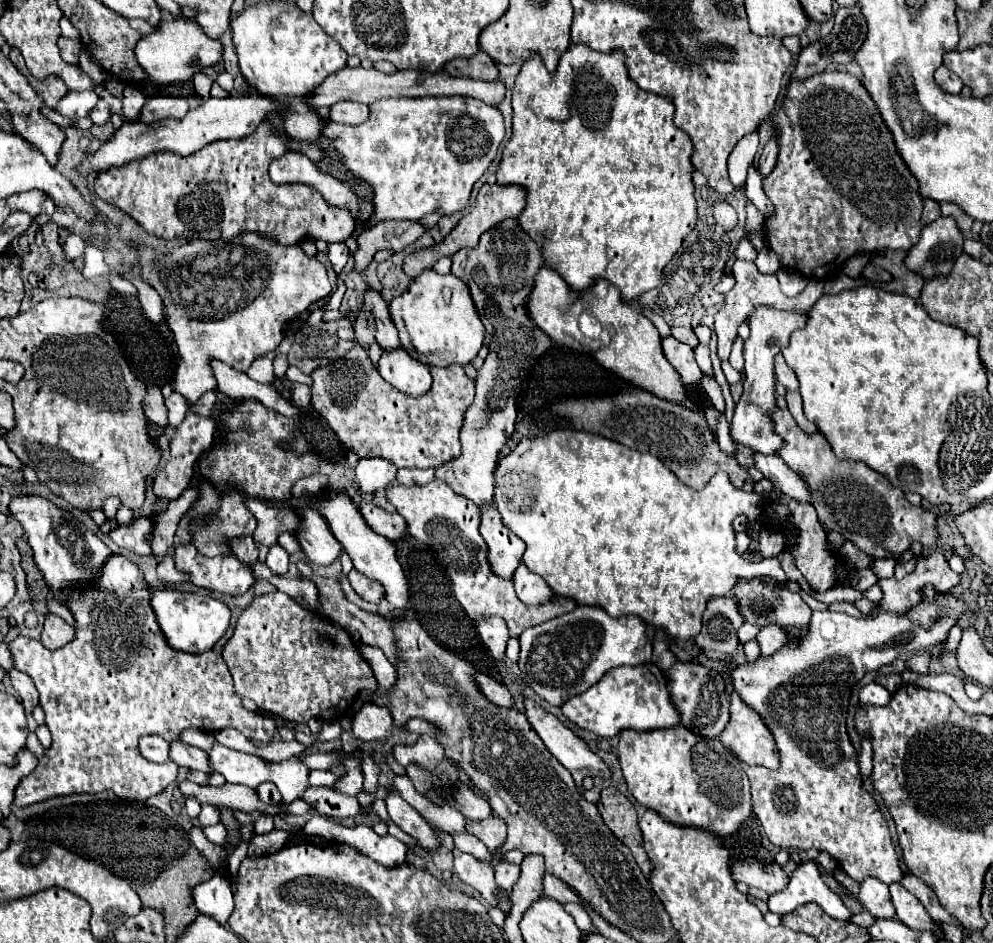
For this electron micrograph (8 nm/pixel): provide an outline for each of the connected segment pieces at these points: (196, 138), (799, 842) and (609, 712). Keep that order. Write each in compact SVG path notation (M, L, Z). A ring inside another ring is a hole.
M248 88L248 94L242 98L210 98L204 104L190 108L190 112L182 120L160 120L154 124L144 124L144 122L130 122L124 120L122 128L116 130L116 134L106 140L100 150L92 156L88 156L80 166L78 172L82 178L88 178L92 172L104 172L112 166L122 166L132 160L144 158L148 154L154 154L158 150L168 150L180 156L188 156L198 152L200 148L218 142L218 140L230 140L230 138L242 138L248 136L258 128L258 124L270 116L270 114L280 114L286 110L286 104L274 102L266 96L262 96L256 88Z
M942 592L934 598L934 602L920 602L916 604L914 608L906 610L906 612L878 612L876 616L872 618L852 618L852 616L846 616L846 614L838 614L838 612L830 612L830 610L814 610L814 616L812 616L812 624L806 632L806 636L802 636L798 642L794 644L786 644L782 646L780 650L776 650L772 656L760 656L756 658L754 662L744 662L742 666L734 668L732 670L732 686L734 686L734 692L740 696L740 700L750 706L752 710L756 710L760 714L760 718L764 720L764 724L768 726L768 730L772 732L774 740L776 740L776 748L780 752L780 768L775 771L764 768L762 766L749 766L746 770L748 778L750 778L751 784L751 800L754 804L754 814L758 816L758 820L762 822L764 826L764 832L768 836L768 840L778 846L778 848L796 848L796 850L808 850L808 848L816 848L816 850L822 850L822 852L828 852L840 866L842 870L862 882L864 878L868 876L874 876L878 880L882 880L884 884L892 884L892 882L900 882L900 878L904 876L904 872L900 870L898 866L898 856L896 856L896 850L892 846L892 840L890 840L890 832L888 832L888 824L878 808L878 804L874 802L874 798L862 788L862 782L860 782L860 774L858 774L858 754L854 750L854 746L850 744L850 738L846 734L846 714L848 714L848 692L850 692L850 684L856 684L862 680L864 676L864 670L870 672L870 670L878 670L880 666L888 666L896 660L896 656L902 656L906 652L914 652L914 650L928 650L930 646L934 644L942 644L946 638L948 638L948 632L950 628L958 622L960 618L960 610L962 612L972 612L972 608L968 606L966 600L960 600L958 594L950 594L950 592Z
M656 664L612 668L598 684L582 692L582 696L566 700L560 710L576 726L606 738L614 738L622 730L656 730L678 724L678 712L674 712L666 678Z

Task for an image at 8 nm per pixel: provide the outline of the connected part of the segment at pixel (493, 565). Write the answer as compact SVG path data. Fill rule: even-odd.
M496 506L482 508L480 534L488 546L488 564L496 576L512 578L522 562L524 544L508 528L504 528Z

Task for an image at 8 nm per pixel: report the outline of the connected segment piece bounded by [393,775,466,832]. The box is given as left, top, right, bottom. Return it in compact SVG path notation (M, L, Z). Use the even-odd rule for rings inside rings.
M407 775L395 776L393 786L399 791L402 798L420 812L426 820L432 820L442 830L456 830L456 832L464 830L466 820L456 808L452 808L448 804L434 806L426 796L422 796L415 790Z

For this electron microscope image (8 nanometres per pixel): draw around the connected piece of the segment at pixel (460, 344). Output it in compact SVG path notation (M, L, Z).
M434 268L422 270L390 304L390 318L398 330L402 348L414 356L414 360L428 366L466 366L476 358L484 344L484 326L476 314L470 290L454 274L438 274Z

